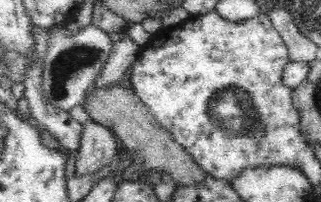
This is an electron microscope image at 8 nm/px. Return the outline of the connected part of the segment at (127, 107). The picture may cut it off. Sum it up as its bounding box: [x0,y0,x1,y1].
[82,84,205,186]

